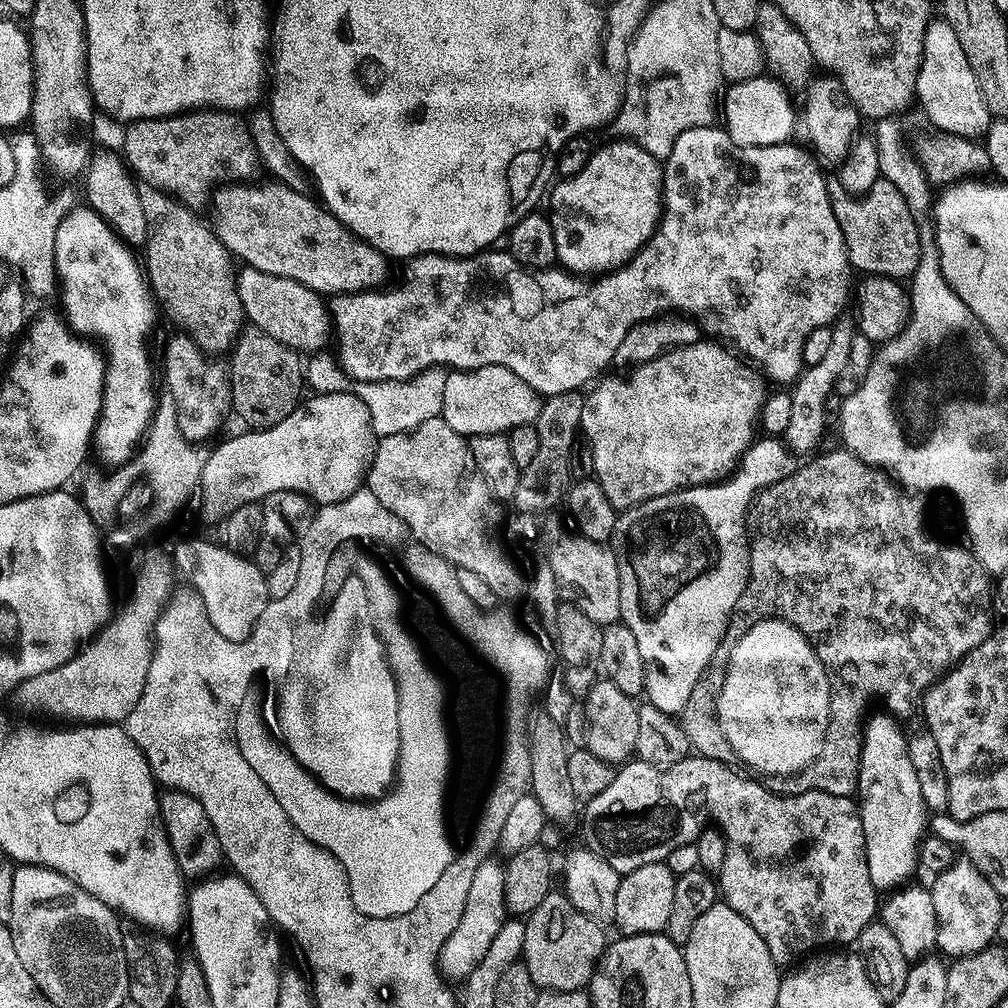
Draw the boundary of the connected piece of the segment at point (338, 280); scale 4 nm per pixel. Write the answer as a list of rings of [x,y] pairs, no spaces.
[[[232,182],[215,191],[214,231],[237,261],[244,260],[240,262],[266,274],[278,274],[294,282],[302,282],[302,286],[321,294],[367,292],[383,285],[380,283],[388,276],[389,257],[383,256],[377,248],[370,247],[365,240],[357,238],[323,203],[317,202],[311,195],[295,193],[279,182],[270,183],[272,184]]]

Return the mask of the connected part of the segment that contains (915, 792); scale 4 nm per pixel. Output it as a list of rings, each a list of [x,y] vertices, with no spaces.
[[[883,715],[873,720],[871,717],[864,724],[858,807],[862,818],[864,857],[870,866],[870,882],[877,890],[896,890],[911,881],[916,871],[916,851],[926,835],[926,809],[922,790],[918,787],[918,774],[914,774],[914,766],[908,757],[908,736],[900,733],[896,725],[899,723],[891,715]]]

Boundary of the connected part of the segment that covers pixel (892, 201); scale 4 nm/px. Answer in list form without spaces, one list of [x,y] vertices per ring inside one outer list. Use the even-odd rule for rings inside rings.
[[[878,179],[872,183],[870,190],[863,196],[854,198],[847,207],[837,205],[836,218],[838,226],[842,230],[844,245],[848,251],[848,263],[860,274],[870,276],[891,276],[893,280],[903,281],[911,277],[920,261],[920,235],[914,218],[910,215],[910,209],[906,207],[906,198],[898,194],[898,190],[890,182]]]

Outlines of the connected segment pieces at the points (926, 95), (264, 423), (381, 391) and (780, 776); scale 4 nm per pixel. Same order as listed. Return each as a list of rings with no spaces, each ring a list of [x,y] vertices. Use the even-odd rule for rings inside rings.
[[[943,18],[931,21],[924,35],[924,57],[916,79],[916,100],[924,107],[927,123],[957,138],[980,138],[988,131],[990,113],[978,90],[978,78],[966,62],[958,34]]]
[[[251,326],[245,327],[237,336],[234,347],[231,349],[232,364],[230,375],[232,377],[232,412],[240,415],[252,430],[274,426],[282,421],[302,400],[300,391],[306,388],[306,372],[302,367],[301,357],[293,348],[287,348],[282,342],[270,338],[262,330]]]
[[[433,366],[404,380],[366,380],[351,385],[350,391],[369,407],[373,430],[377,437],[409,432],[430,418],[440,416],[444,410],[446,372]]]
[[[740,595],[738,602],[732,608],[732,615],[723,642],[712,655],[712,663],[709,664],[707,672],[701,675],[695,684],[697,688],[708,688],[708,700],[712,700],[712,720],[716,720],[716,732],[720,732],[720,736],[724,736],[724,744],[728,744],[728,756],[732,754],[735,758],[735,765],[738,765],[745,775],[751,776],[753,780],[759,780],[763,785],[767,784],[768,780],[800,780],[800,776],[808,776],[808,768],[816,768],[816,760],[820,760],[820,756],[824,756],[824,752],[828,752],[828,748],[824,748],[824,744],[828,744],[828,732],[832,732],[832,704],[836,704],[836,684],[832,684],[832,664],[828,664],[828,660],[824,660],[824,656],[820,656],[820,648],[811,646],[808,652],[812,652],[812,660],[816,660],[816,664],[820,664],[820,672],[824,672],[824,688],[828,688],[828,700],[824,700],[824,732],[820,732],[820,740],[816,740],[816,752],[812,752],[812,756],[808,756],[808,760],[804,760],[804,764],[800,764],[800,768],[792,768],[792,772],[769,773],[768,768],[756,768],[756,764],[752,764],[752,760],[744,760],[744,756],[740,756],[740,752],[736,752],[736,744],[732,744],[732,740],[728,740],[728,732],[724,732],[724,716],[720,716],[720,700],[724,700],[724,688],[728,688],[728,672],[732,672],[732,656],[736,648],[740,648],[740,644],[744,644],[744,638],[752,636],[752,632],[756,632],[756,628],[760,628],[761,622],[766,620],[778,620],[796,628],[796,620],[788,620],[788,616],[784,616],[784,612],[744,612],[744,598]]]

